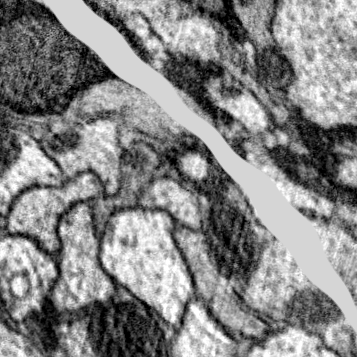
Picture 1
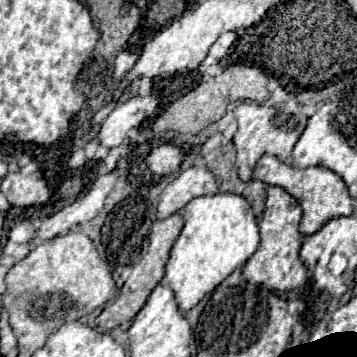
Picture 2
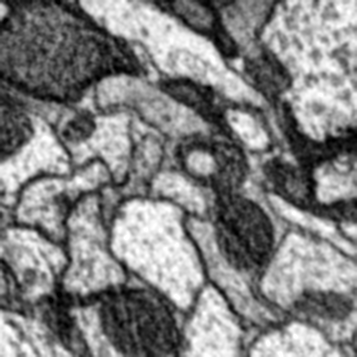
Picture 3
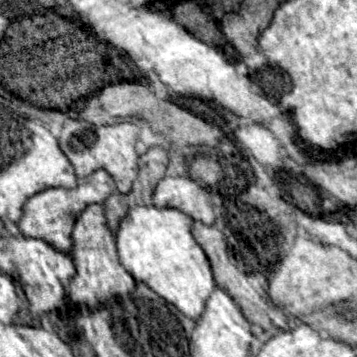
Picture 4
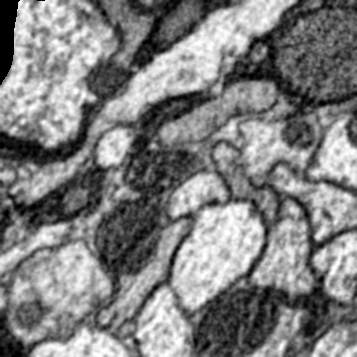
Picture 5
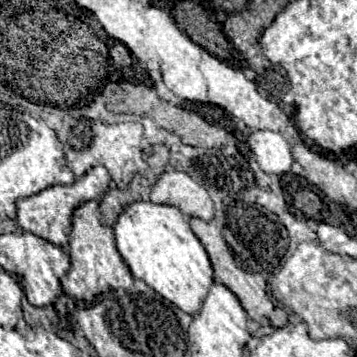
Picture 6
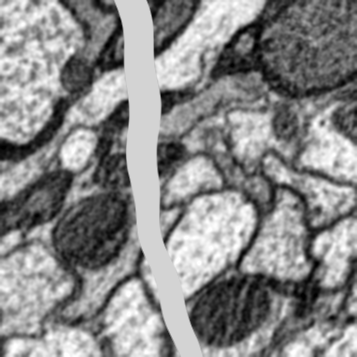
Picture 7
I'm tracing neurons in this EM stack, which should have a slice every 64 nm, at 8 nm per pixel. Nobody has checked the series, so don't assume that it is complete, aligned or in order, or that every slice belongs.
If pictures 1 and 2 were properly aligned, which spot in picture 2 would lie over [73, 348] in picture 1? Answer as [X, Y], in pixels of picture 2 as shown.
[285, 327]

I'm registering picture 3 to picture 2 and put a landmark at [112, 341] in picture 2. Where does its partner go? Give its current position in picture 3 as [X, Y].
[260, 341]

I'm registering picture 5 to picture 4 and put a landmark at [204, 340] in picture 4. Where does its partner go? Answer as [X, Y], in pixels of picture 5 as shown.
[180, 338]

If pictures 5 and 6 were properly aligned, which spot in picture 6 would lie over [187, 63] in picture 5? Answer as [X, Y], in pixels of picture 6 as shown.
[191, 65]

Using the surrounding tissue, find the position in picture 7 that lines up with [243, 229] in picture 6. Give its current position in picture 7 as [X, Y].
[106, 225]

